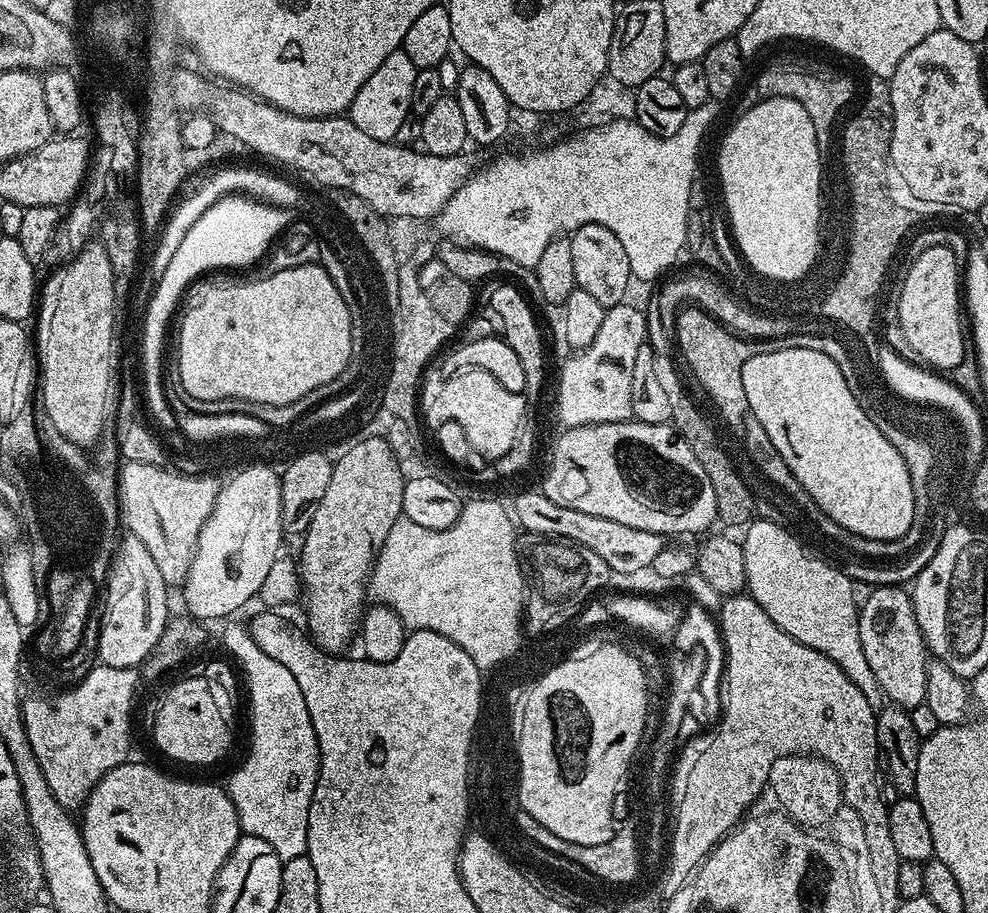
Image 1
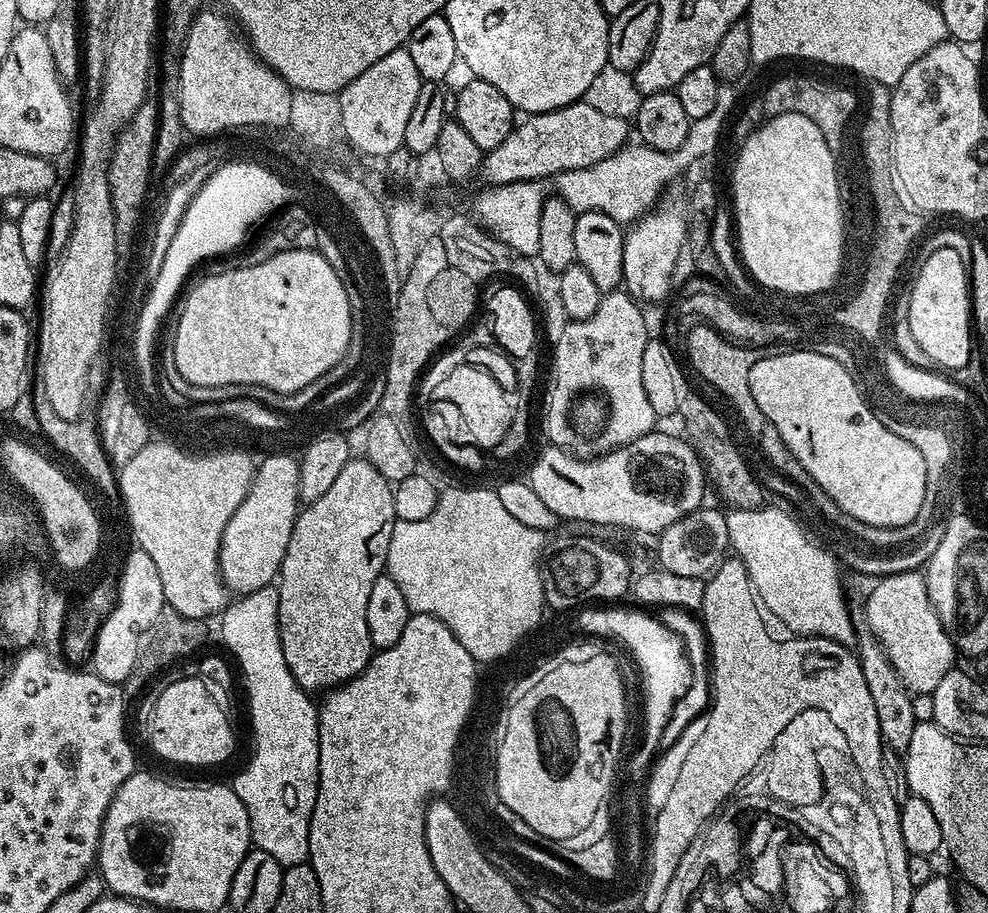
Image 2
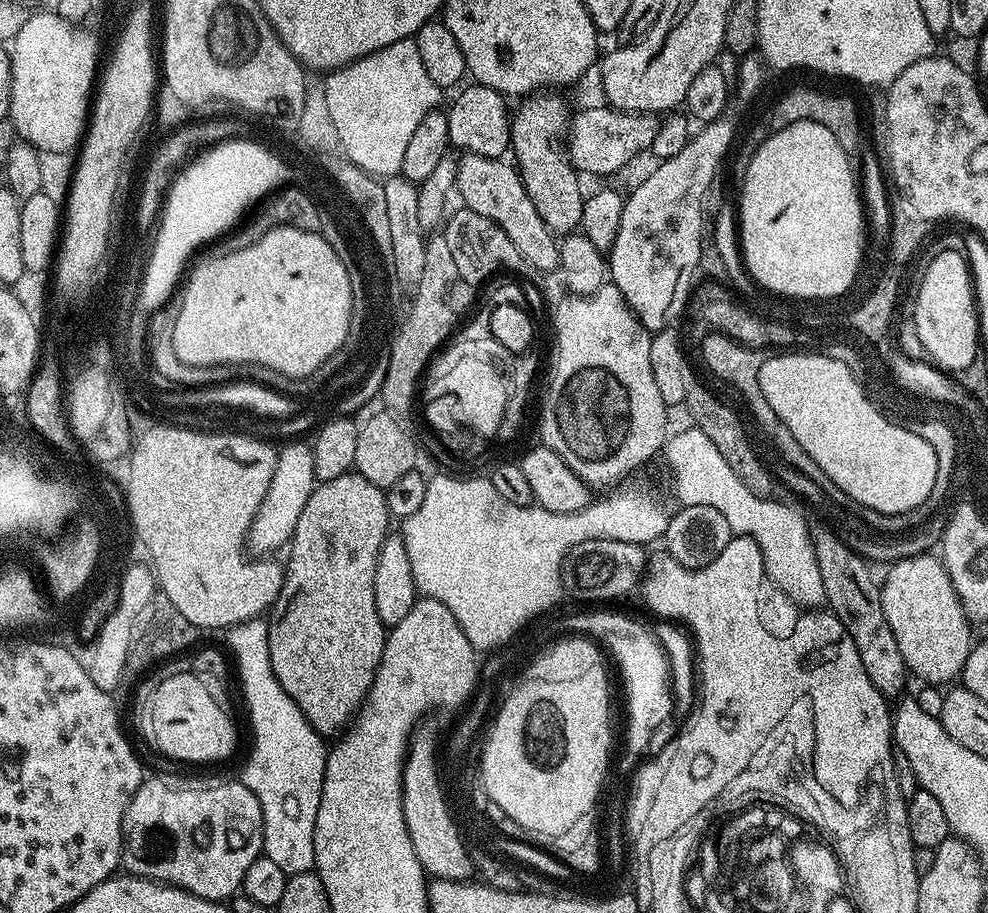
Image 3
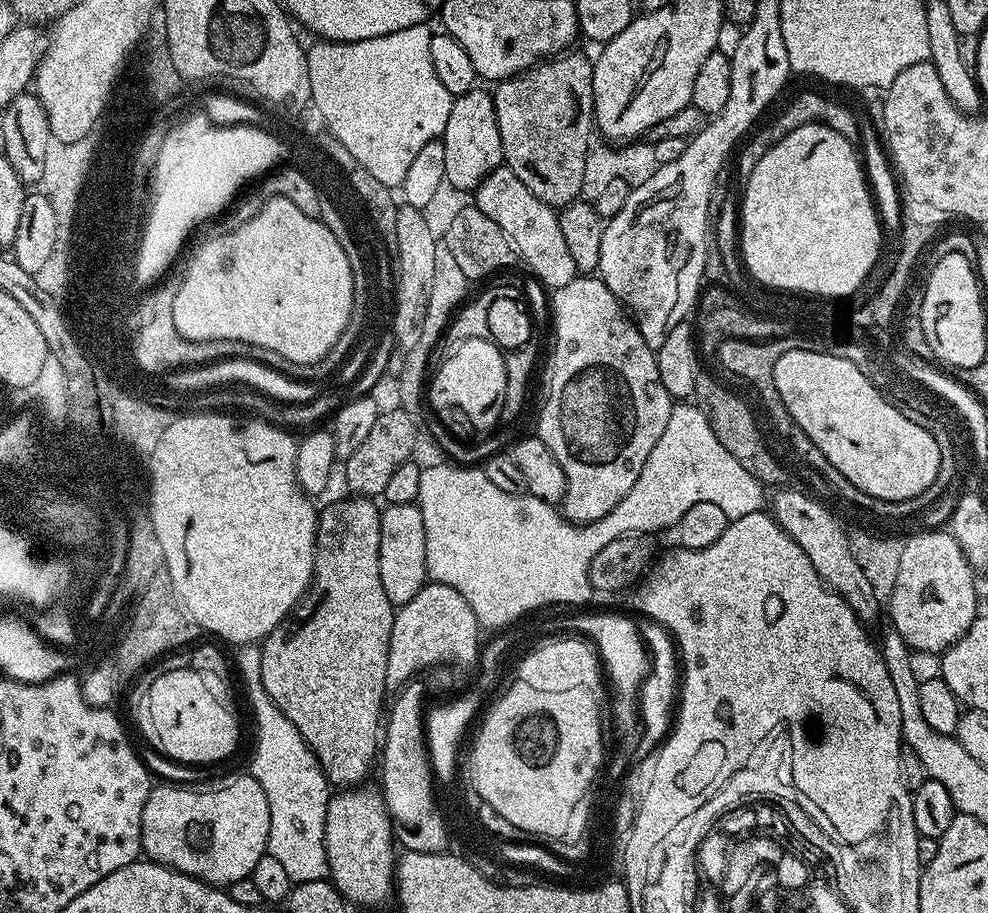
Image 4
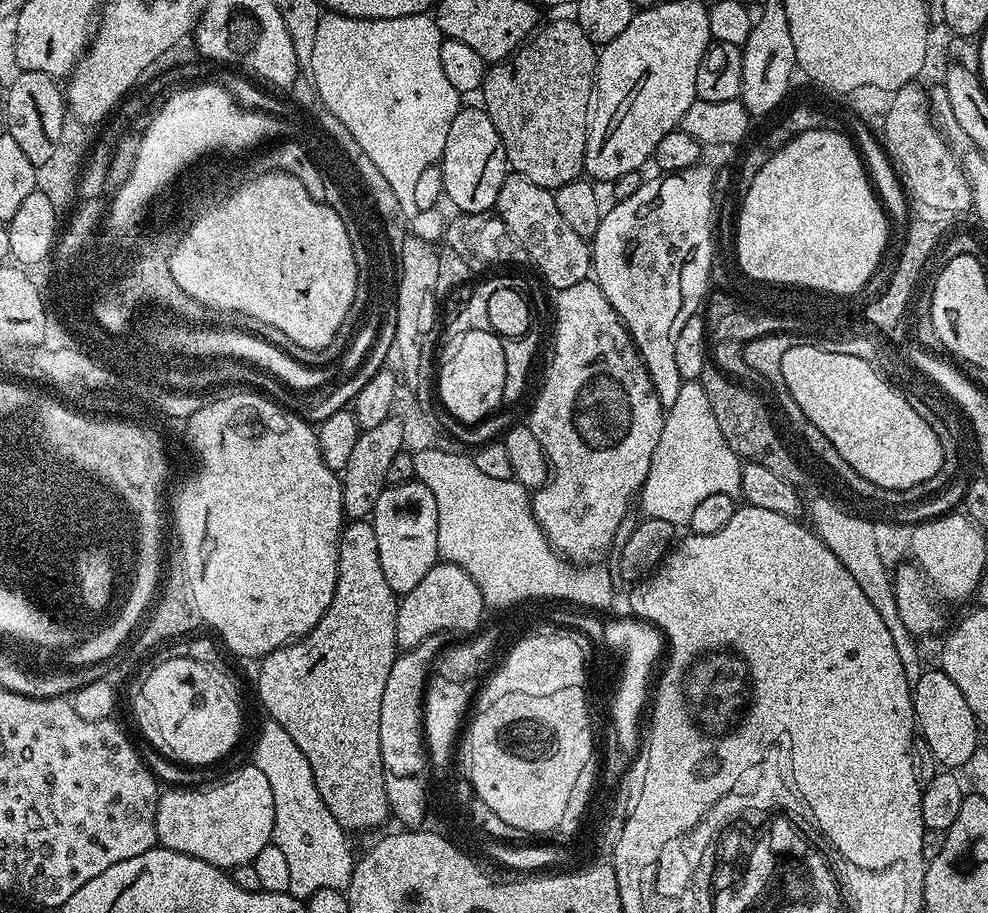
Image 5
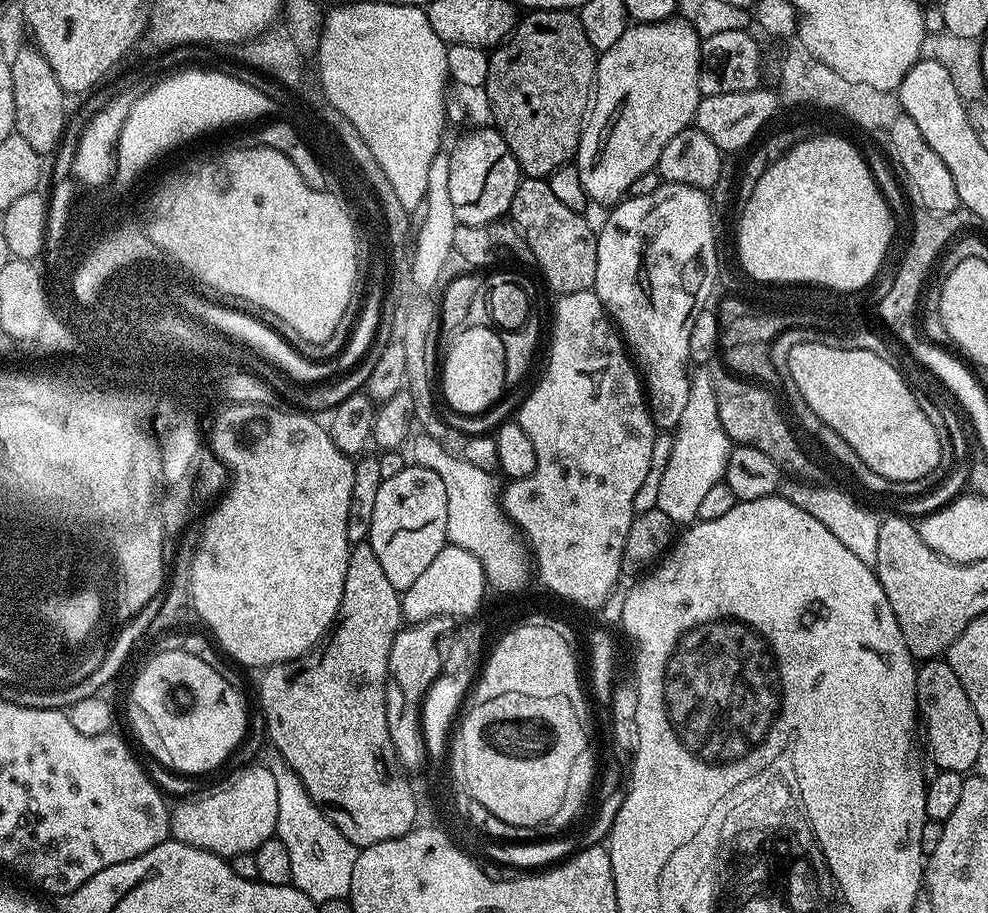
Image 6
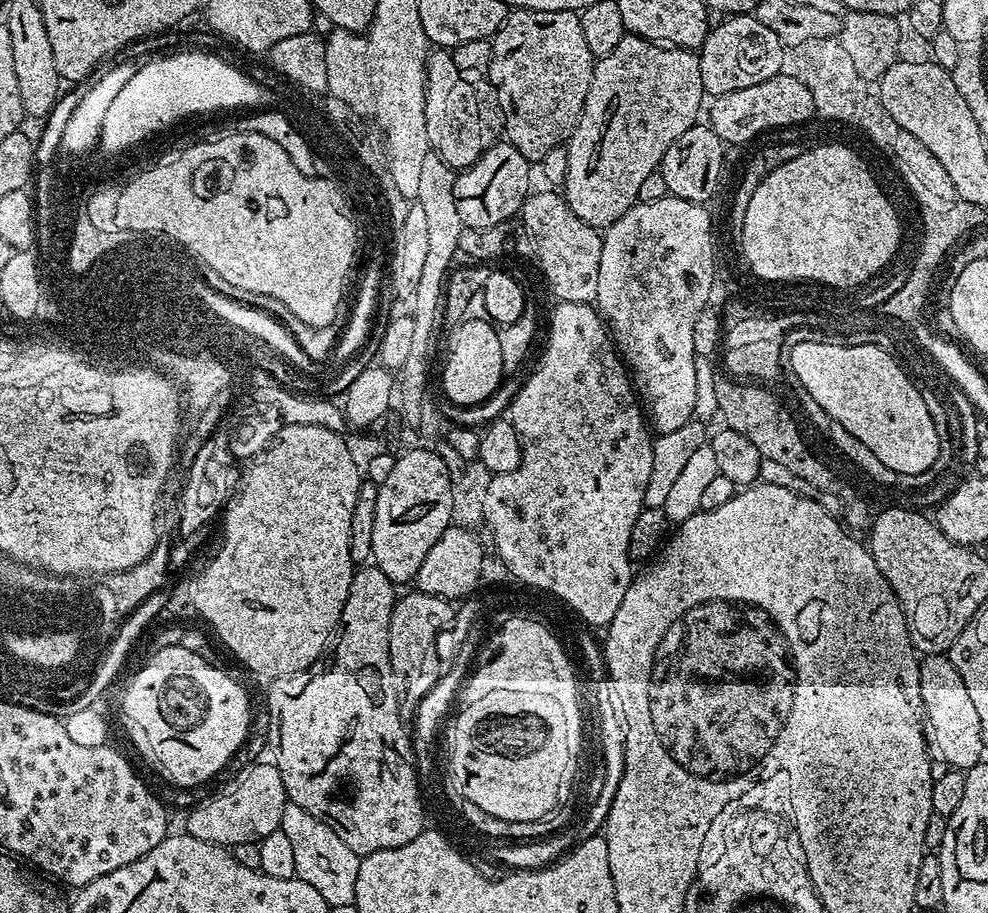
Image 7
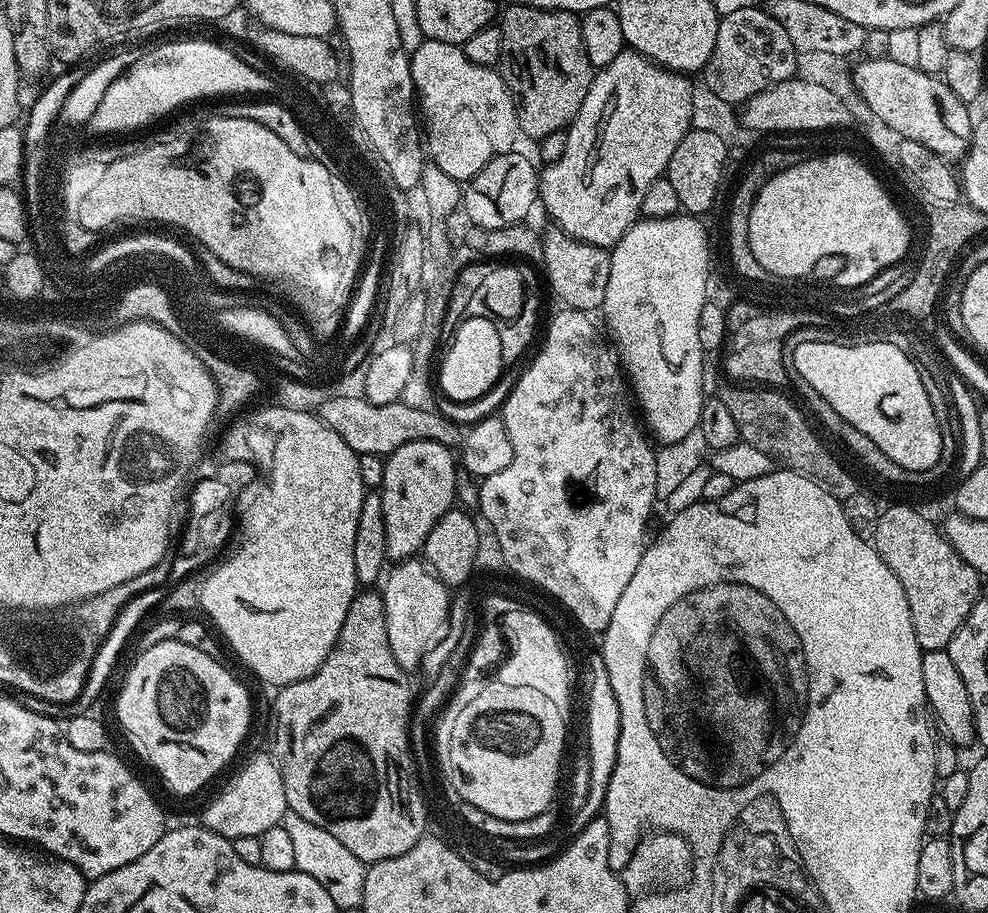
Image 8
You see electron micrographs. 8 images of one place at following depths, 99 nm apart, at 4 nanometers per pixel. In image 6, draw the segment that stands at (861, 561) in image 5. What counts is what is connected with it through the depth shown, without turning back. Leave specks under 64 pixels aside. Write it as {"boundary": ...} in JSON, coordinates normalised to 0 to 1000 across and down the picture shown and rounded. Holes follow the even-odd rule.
{"boundary":[[[794,524],[790,525],[787,541],[804,550],[808,559],[816,559],[816,563],[824,563],[824,567],[828,567],[828,572],[832,572],[832,576],[836,576],[840,585],[844,585],[844,589],[848,589],[848,594],[856,598],[856,602],[868,607],[872,616],[886,619],[892,562],[882,561],[877,553],[869,552],[864,544],[857,543],[856,540],[849,539],[846,535],[833,535],[832,531],[833,529],[830,528],[811,528],[806,524]]]}

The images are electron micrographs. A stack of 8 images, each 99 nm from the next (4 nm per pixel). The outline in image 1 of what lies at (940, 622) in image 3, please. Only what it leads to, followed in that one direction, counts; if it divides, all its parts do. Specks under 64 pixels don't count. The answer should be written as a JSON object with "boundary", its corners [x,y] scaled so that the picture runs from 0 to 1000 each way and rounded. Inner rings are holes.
{"boundary":[[[911,642],[884,643],[880,648],[879,658],[876,662],[873,658],[868,666],[872,716],[877,716],[881,735],[889,743],[896,768],[922,778],[937,765],[937,729],[941,722],[939,706],[927,680],[923,654]]]}

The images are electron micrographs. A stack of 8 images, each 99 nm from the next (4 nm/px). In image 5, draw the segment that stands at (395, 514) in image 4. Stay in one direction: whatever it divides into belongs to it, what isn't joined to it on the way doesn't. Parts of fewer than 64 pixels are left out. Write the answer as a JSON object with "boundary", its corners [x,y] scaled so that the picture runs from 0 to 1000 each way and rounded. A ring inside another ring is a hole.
{"boundary":[[[423,525],[390,532],[383,541],[374,573],[383,589],[383,611],[395,646],[408,651],[419,646],[443,616],[443,565],[439,541]]]}

